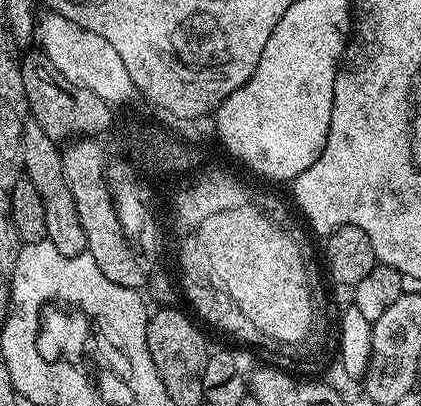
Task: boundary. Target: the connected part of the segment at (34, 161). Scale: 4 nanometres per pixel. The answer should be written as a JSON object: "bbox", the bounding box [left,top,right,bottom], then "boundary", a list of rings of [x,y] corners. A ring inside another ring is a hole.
{"bbox":[23,118,88,256],"boundary":[[[27,118],[23,125],[23,172],[31,179],[44,205],[46,238],[63,256],[78,256],[87,250],[88,242],[78,218],[77,205],[64,176],[63,152],[57,140],[49,137],[36,119]]]}

